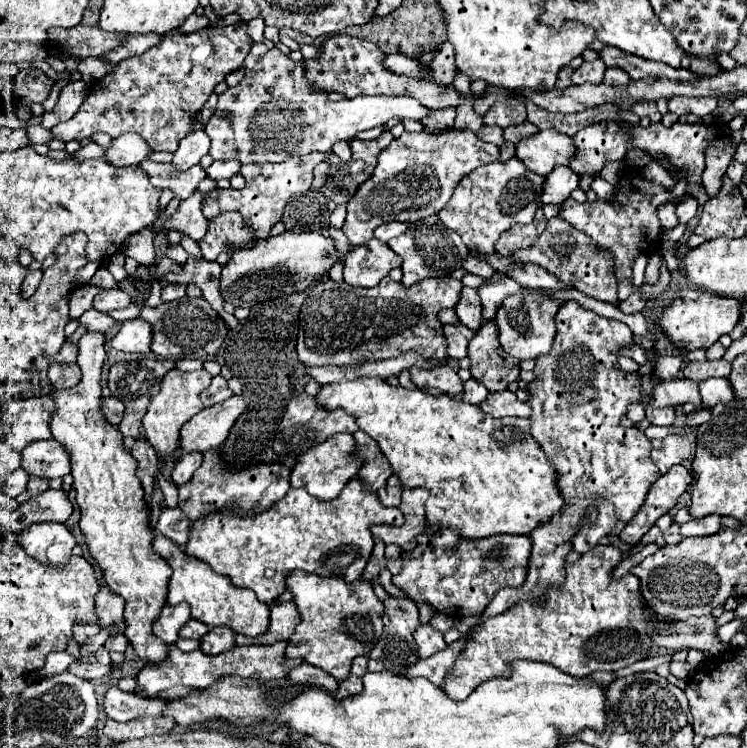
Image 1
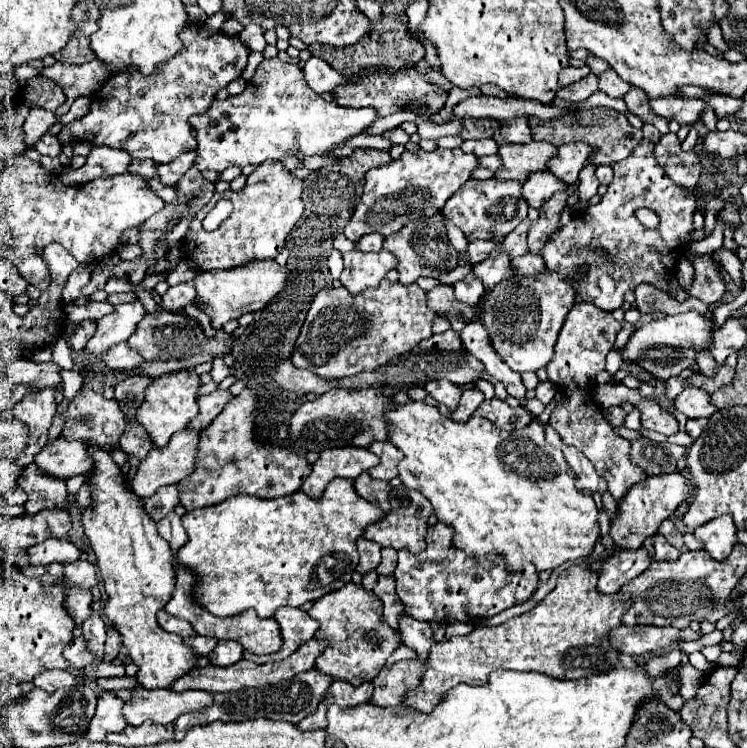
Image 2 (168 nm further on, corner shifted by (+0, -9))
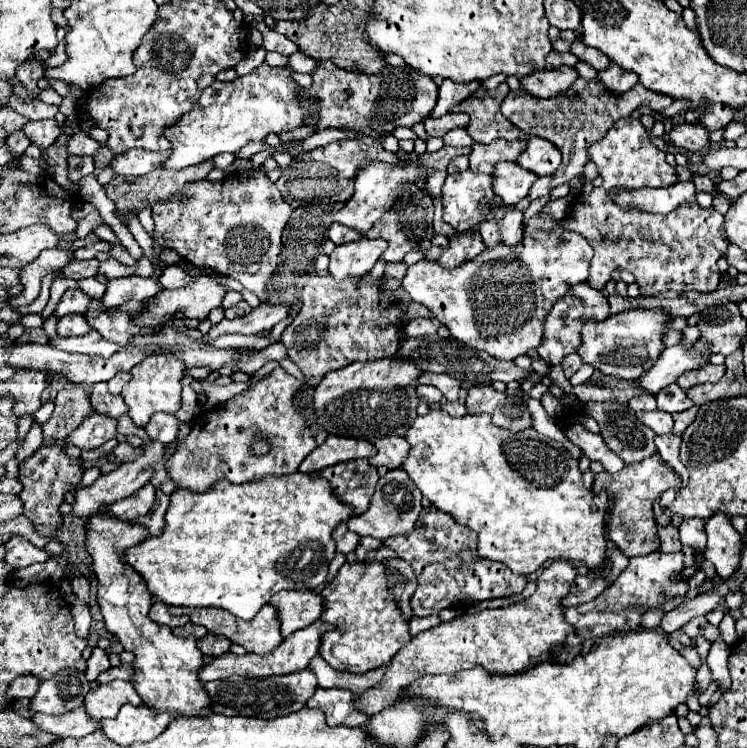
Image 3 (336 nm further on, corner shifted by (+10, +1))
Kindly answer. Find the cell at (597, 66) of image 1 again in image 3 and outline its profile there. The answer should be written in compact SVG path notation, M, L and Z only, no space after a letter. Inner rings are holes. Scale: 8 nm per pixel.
M560 66L556 70L534 72L528 78L522 78L522 86L528 94L538 98L552 98L560 92L566 92L578 80L578 72L572 66Z

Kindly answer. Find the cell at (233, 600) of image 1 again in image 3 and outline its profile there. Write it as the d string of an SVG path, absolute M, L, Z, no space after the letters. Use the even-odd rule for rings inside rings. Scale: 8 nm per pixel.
M266 604L266 606L258 612L258 616L252 618L250 622L244 622L244 620L232 616L230 612L216 610L216 608L202 608L202 610L198 610L198 608L180 608L180 614L188 614L192 624L206 626L208 632L226 636L226 638L232 640L234 644L240 644L240 646L244 646L248 652L254 652L254 654L266 654L266 652L272 652L272 650L282 642L280 626L278 626L278 620L276 620L276 608L270 606L270 604Z

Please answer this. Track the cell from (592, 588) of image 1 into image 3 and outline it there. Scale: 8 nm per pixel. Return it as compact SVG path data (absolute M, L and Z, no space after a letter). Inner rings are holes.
M554 560L538 576L538 588L528 600L506 608L464 614L420 632L390 660L382 682L376 688L370 688L370 692L358 696L358 710L374 716L398 700L402 690L424 674L456 674L460 670L472 668L474 664L480 664L494 674L514 674L542 662L572 662L582 652L582 636L576 636L576 628L564 620L562 598L570 592L576 576L578 572L570 562Z

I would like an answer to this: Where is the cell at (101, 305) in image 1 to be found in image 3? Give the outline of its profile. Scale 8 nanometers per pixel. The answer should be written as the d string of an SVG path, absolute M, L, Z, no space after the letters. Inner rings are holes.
M78 288L76 290L66 290L62 300L58 302L54 314L58 318L62 318L66 314L86 314L90 304L92 304L92 298L88 294L84 294L82 290L78 290Z

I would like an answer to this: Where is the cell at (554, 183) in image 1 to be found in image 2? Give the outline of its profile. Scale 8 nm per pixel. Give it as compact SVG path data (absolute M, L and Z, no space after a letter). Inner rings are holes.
M548 170L532 172L528 180L522 184L522 198L530 208L540 208L544 200L548 200L554 192L564 190L566 184L560 178L554 178Z

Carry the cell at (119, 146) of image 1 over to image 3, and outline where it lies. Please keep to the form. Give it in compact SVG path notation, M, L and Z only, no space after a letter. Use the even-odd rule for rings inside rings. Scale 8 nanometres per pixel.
M76 132L72 134L68 142L68 154L78 154L78 156L94 156L102 148L100 142L90 138L86 132Z

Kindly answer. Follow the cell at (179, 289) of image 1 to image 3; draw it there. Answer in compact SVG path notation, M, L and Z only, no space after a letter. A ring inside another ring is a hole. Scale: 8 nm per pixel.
M168 266L168 268L164 268L164 272L160 274L158 280L160 280L162 288L182 288L188 282L188 276L180 266Z

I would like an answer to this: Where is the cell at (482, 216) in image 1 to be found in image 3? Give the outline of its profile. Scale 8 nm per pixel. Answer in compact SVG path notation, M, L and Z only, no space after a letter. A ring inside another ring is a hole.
M466 170L448 174L442 186L442 206L444 222L448 222L458 232L466 232L484 220L492 220L492 216L496 216L496 210L502 208L502 200L496 196L496 192L492 192L492 174L476 174Z

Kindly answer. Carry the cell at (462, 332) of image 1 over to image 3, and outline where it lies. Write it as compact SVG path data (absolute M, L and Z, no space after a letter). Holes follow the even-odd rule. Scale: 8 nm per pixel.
M418 318L418 320L410 320L408 326L404 326L404 334L410 338L422 338L422 336L430 336L436 334L440 328L440 322L434 318Z

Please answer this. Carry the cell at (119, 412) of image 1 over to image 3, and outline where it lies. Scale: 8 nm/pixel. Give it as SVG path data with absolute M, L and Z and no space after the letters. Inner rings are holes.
M70 384L58 390L54 398L54 412L48 422L42 426L44 430L44 446L50 446L54 440L66 438L74 432L86 416L92 414L90 394L80 384Z

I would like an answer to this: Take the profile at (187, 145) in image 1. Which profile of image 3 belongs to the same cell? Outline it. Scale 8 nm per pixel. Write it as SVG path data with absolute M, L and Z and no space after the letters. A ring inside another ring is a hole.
M128 150L124 154L118 154L112 160L112 168L116 174L126 176L144 176L156 168L164 166L164 160L168 160L168 152L148 152L148 150Z

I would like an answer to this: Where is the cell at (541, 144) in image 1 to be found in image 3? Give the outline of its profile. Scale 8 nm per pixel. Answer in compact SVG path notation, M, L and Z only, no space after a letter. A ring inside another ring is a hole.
M496 138L490 144L476 142L472 146L470 156L468 156L470 158L470 170L492 174L492 168L496 168L498 162L502 162L502 160L516 162L520 152L524 152L524 148L526 148L524 138L518 138L514 142L508 142L508 140L502 140L502 138Z

